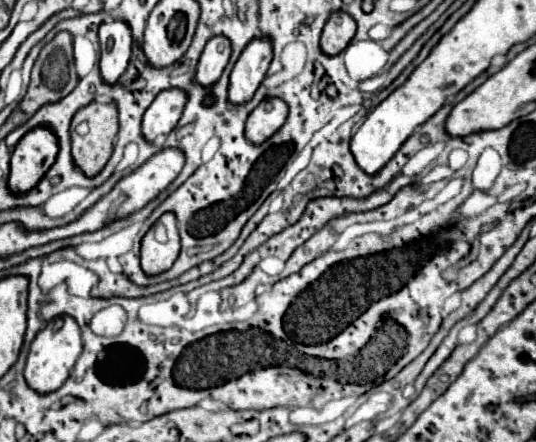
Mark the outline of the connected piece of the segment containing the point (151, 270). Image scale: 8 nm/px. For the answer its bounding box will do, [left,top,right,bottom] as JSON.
[142,213,180,275]

